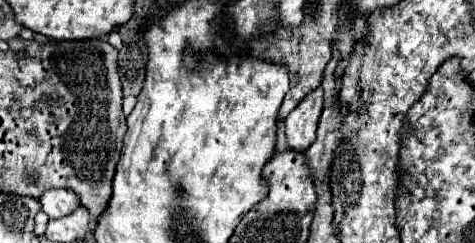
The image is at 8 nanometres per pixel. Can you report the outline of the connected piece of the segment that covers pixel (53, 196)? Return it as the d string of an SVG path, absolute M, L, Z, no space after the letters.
M50 188L48 192L44 192L40 196L40 202L42 202L42 210L50 218L60 218L66 214L72 214L80 206L78 194L74 194L68 188Z

